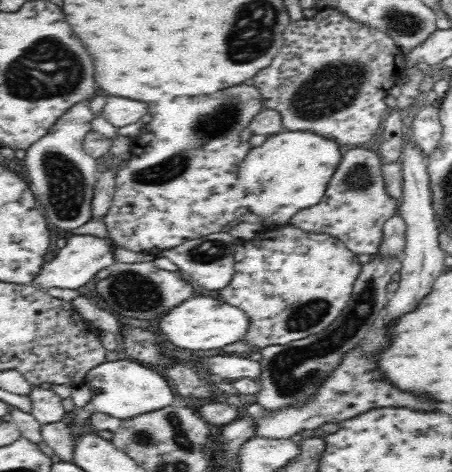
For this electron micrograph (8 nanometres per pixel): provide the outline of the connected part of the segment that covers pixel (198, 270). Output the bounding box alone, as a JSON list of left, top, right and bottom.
[157,232,240,292]

